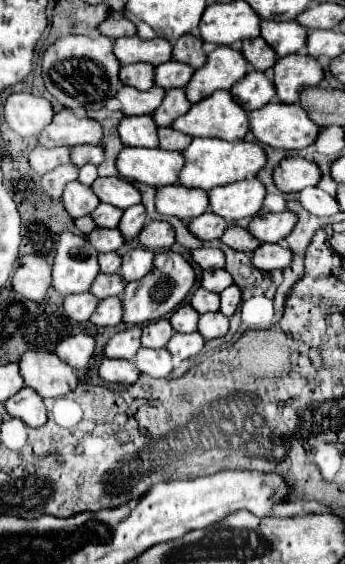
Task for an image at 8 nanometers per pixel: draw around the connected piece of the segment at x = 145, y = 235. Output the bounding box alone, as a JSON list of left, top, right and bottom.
[139,221,175,251]

